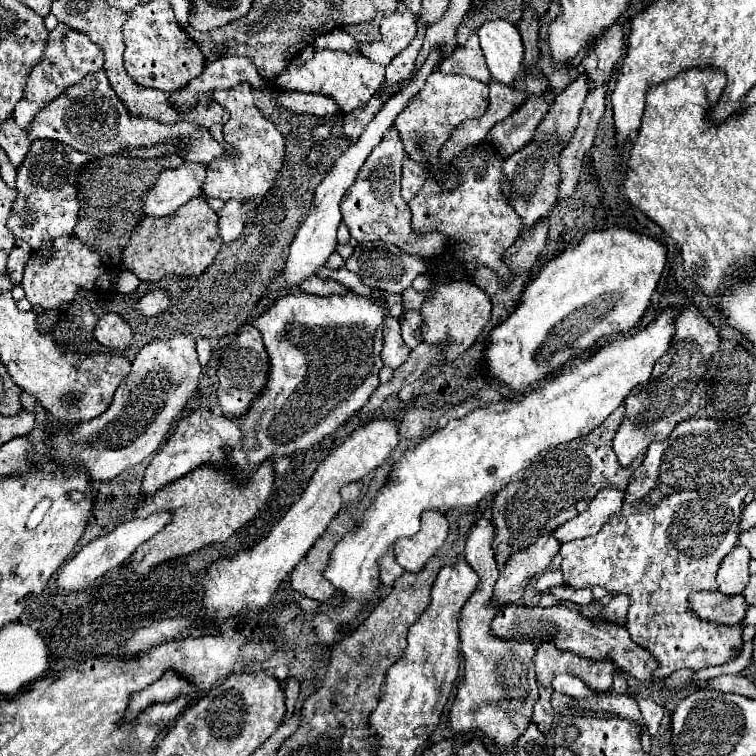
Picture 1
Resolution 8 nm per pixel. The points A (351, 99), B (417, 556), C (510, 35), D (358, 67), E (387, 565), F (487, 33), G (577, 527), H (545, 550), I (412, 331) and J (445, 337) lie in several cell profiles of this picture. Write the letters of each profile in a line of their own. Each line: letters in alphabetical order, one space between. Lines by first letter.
A D
B
C F
E
G
H
I
J

